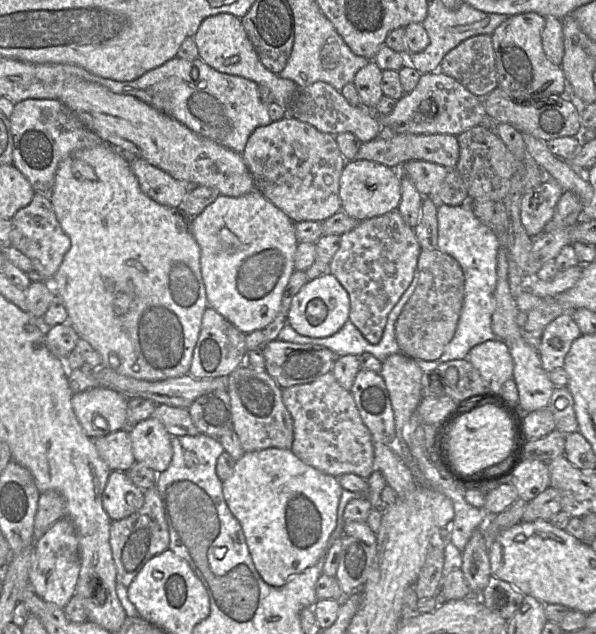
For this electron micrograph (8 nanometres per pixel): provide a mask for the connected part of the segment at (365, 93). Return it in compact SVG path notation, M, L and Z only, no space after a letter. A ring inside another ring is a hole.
M369 61L367 65L362 67L353 80L354 86L361 99L361 105L368 110L374 109L381 97L383 91L381 88L381 80L383 71L374 61Z

